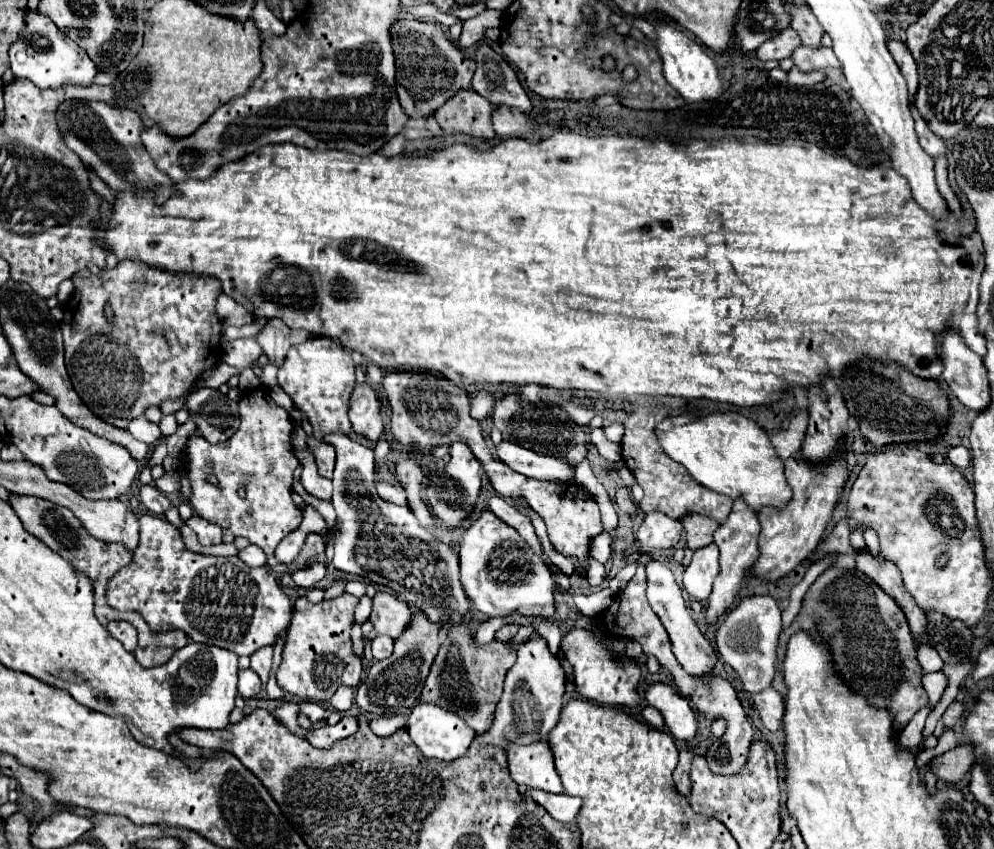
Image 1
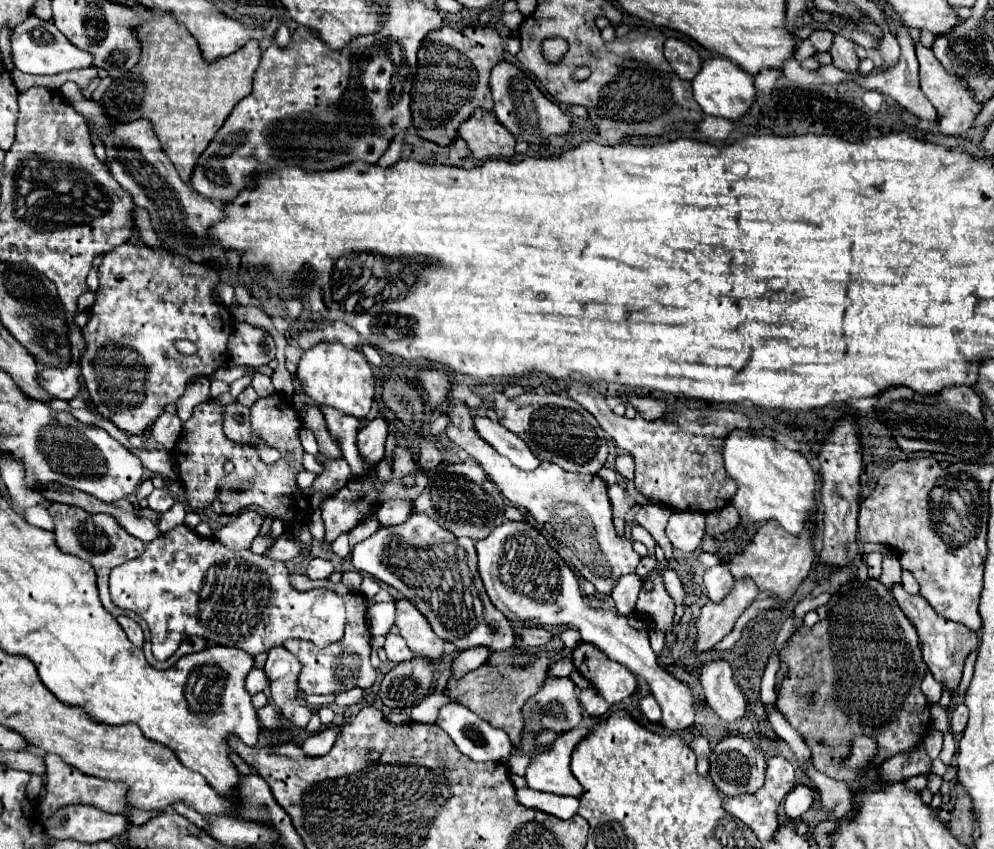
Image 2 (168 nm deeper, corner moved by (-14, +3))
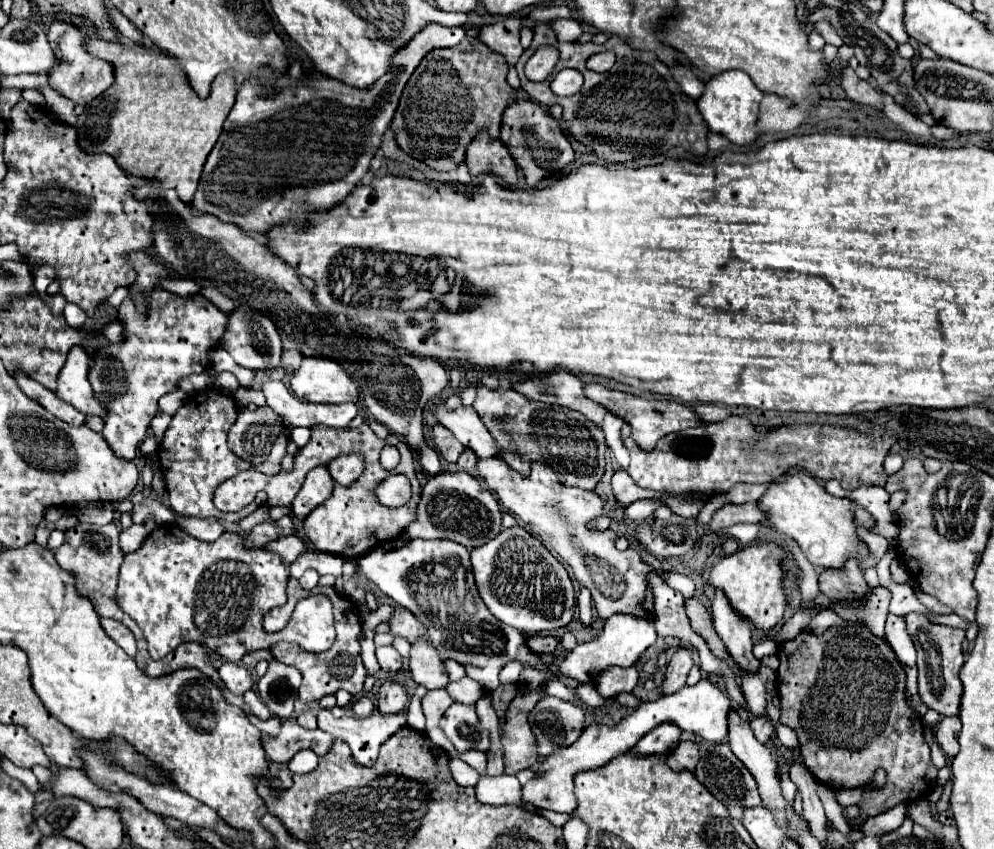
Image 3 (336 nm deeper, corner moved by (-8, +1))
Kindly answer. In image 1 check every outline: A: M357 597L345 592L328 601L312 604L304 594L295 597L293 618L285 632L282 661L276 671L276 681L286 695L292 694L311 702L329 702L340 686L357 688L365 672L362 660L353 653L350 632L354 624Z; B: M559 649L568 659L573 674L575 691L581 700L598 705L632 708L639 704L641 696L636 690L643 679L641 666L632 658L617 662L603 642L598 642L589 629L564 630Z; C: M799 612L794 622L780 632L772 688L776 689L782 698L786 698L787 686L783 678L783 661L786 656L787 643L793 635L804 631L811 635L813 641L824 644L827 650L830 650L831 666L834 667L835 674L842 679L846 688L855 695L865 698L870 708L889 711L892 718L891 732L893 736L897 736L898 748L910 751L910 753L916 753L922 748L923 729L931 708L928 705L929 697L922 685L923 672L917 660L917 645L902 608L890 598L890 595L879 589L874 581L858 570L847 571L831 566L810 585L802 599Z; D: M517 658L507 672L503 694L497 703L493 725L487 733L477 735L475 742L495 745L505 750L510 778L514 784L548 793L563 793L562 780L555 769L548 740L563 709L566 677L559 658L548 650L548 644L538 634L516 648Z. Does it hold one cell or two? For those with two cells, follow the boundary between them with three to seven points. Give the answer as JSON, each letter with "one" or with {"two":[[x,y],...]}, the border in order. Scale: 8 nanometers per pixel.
{"A":"one","B":"one","C":{"two":[[928,706],[920,708],[897,735]]},"D":{"two":[[547,739],[534,740],[524,745],[511,742],[505,750]]}}

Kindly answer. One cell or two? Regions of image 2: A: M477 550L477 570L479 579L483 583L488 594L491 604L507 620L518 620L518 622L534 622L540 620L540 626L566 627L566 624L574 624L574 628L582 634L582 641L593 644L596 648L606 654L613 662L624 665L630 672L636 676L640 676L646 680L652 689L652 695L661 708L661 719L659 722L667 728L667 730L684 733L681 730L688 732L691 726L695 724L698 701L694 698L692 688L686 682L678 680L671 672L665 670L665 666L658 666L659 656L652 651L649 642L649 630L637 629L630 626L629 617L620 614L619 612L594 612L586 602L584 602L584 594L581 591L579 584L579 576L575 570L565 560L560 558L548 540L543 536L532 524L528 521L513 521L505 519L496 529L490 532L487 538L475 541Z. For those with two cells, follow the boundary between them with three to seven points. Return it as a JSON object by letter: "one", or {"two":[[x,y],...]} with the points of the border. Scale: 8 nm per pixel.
{"A":"one"}

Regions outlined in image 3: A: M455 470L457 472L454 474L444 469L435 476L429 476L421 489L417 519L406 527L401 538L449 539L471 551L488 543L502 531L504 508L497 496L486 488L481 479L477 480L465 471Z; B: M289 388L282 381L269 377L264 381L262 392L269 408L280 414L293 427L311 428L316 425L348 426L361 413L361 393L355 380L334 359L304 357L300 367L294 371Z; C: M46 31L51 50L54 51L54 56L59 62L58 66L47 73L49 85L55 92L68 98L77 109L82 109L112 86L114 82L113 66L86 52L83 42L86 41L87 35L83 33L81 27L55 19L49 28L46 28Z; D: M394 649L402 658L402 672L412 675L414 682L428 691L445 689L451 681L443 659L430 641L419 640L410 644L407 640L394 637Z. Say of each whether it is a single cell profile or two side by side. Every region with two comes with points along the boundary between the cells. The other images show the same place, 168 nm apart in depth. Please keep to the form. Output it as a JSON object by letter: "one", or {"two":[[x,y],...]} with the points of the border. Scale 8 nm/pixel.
{"A":"one","B":{"two":[[289,388],[298,398],[306,401],[334,404],[349,401],[359,404]]},"C":"one","D":{"two":[[411,644],[408,659],[411,672]]}}

